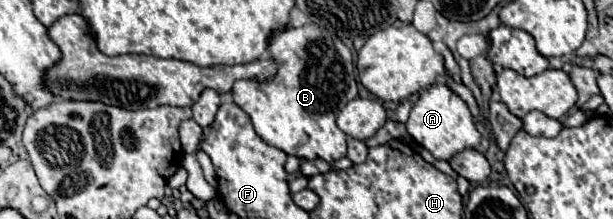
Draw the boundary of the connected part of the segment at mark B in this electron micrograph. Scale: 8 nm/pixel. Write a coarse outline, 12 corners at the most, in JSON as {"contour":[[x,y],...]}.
{"contour":[[318,25],[270,39],[270,83],[234,103],[268,145],[346,157],[336,115],[358,95],[350,49]]}

